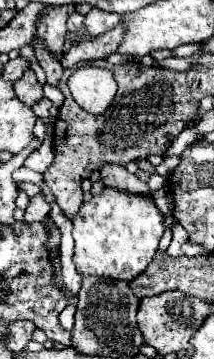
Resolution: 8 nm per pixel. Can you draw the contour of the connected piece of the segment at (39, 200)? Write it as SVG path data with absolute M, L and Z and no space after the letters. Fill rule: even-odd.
M38 194L30 198L30 204L24 214L24 222L42 222L44 216L48 216L48 212L50 212L50 204L44 200L42 194Z

